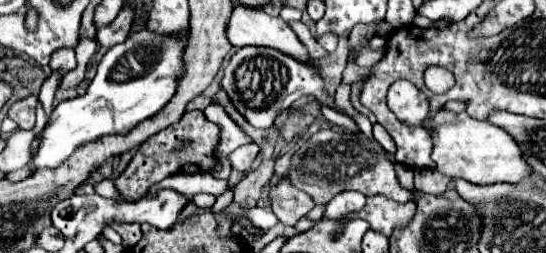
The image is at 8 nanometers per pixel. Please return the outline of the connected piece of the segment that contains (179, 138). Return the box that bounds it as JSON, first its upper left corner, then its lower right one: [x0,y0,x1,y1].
[114,111,220,201]

